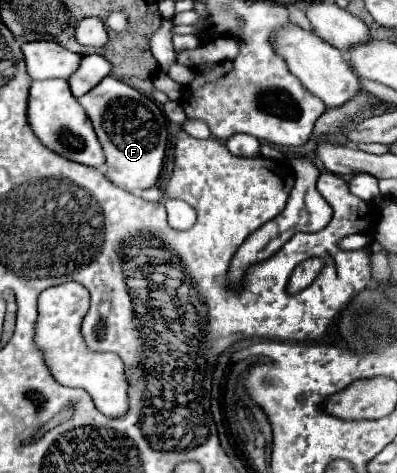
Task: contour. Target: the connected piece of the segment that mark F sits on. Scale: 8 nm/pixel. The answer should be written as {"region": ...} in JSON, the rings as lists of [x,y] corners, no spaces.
{"region":[[[106,76],[90,92],[78,98],[78,102],[84,106],[104,148],[108,166],[106,178],[128,192],[152,188],[162,170],[166,150],[166,120],[156,102],[114,76]]]}

